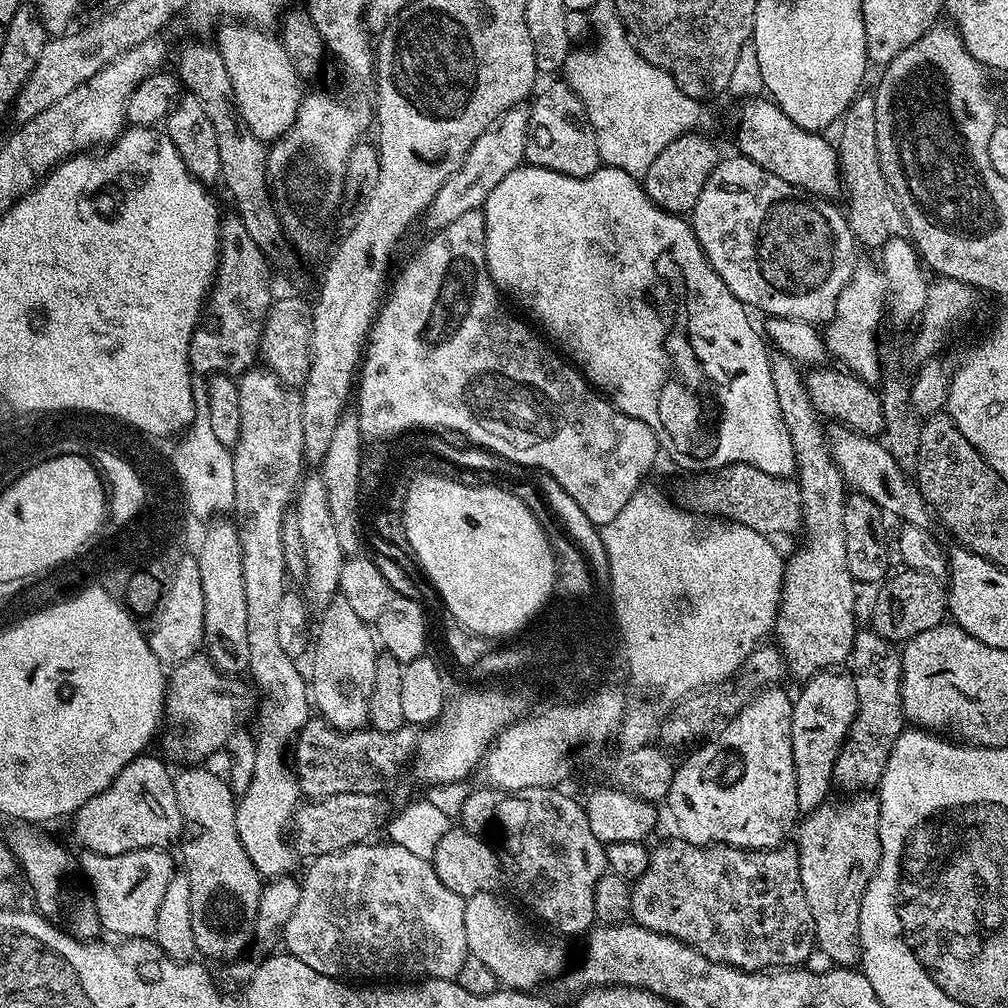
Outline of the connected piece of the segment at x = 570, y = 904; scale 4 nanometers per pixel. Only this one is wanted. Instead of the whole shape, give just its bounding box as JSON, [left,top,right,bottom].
[459,786,609,936]

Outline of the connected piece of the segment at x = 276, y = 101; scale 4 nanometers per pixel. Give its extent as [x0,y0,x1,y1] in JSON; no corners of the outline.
[214,22,302,142]

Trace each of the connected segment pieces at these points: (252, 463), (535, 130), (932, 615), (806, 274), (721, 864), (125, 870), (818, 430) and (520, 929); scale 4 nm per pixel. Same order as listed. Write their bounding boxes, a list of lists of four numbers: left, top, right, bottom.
[[232,366,310,878],[524,83,601,178],[871,570,948,642],[690,154,858,326],[631,838,816,972],[79,848,174,940],[769,351,858,682],[465,892,565,992]]

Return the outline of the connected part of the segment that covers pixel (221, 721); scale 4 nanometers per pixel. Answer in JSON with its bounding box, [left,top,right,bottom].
[162,654,253,762]

